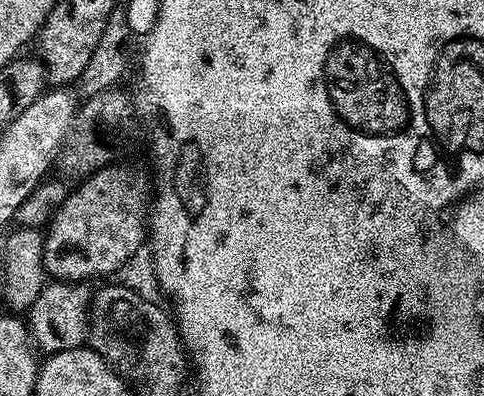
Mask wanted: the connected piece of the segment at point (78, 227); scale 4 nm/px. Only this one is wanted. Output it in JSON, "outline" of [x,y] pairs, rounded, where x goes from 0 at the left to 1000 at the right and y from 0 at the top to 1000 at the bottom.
{"outline":[[[233,412],[217,427],[207,427],[198,437],[184,437],[180,447],[163,460],[165,470],[151,475],[138,503],[128,513],[128,523],[120,523],[120,533],[107,545],[105,558],[95,571],[91,588],[91,687],[101,702],[120,710],[147,710],[151,715],[188,712],[188,699],[223,699],[246,692],[252,664],[260,664],[260,654],[269,654],[269,644],[277,644],[302,609],[302,571],[310,545],[310,447],[304,447],[289,427],[279,427],[273,417],[248,417],[256,412]]]}

